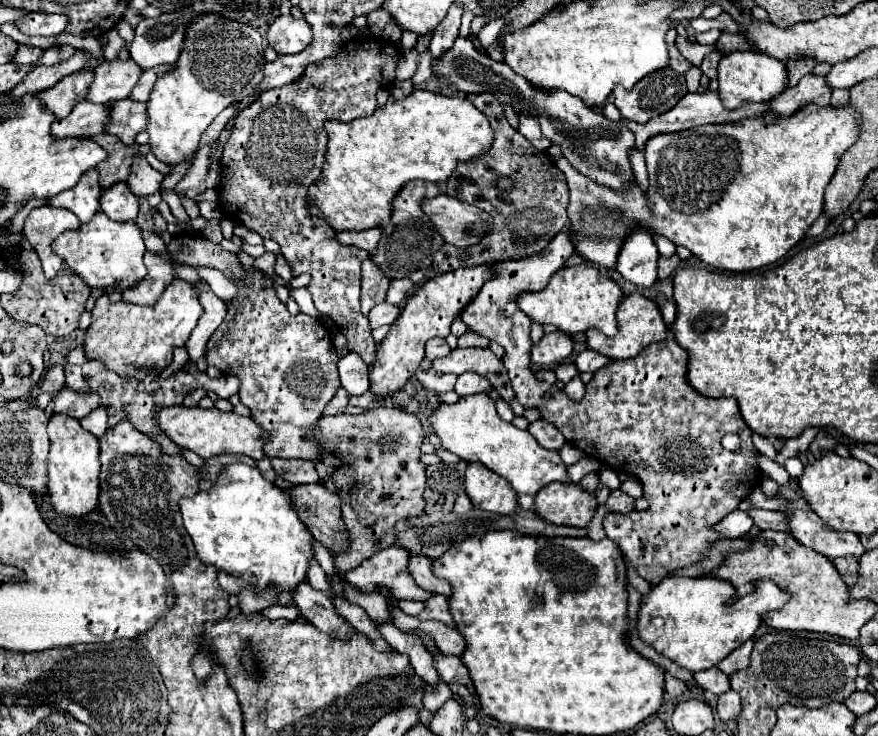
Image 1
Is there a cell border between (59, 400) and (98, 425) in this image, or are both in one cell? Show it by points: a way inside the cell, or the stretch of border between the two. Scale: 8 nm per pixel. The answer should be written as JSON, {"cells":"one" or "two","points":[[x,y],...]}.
{"cells":"two","points":[[80,420],[86,417],[86,415],[89,415],[92,411],[94,411],[94,409],[100,407],[100,405],[102,404]]}

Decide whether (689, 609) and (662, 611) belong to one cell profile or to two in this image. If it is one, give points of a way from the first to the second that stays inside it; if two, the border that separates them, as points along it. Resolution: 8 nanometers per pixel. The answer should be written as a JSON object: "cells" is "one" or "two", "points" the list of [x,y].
{"cells":"one","points":[[664,610]]}

